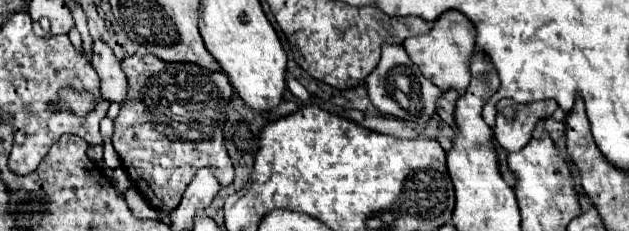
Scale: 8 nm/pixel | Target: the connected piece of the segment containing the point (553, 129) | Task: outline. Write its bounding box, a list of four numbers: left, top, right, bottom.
[543,119,565,141]

